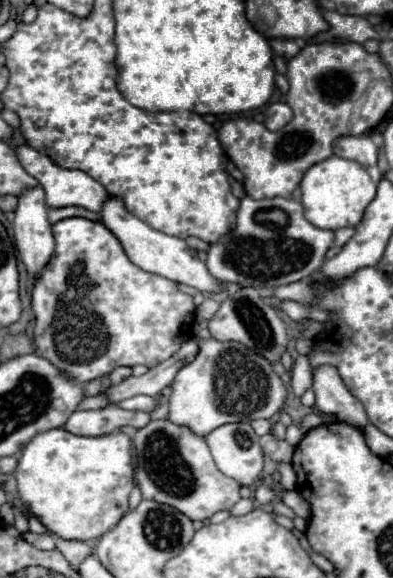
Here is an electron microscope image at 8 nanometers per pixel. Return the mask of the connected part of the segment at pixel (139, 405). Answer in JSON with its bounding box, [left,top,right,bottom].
[118,395,156,413]

